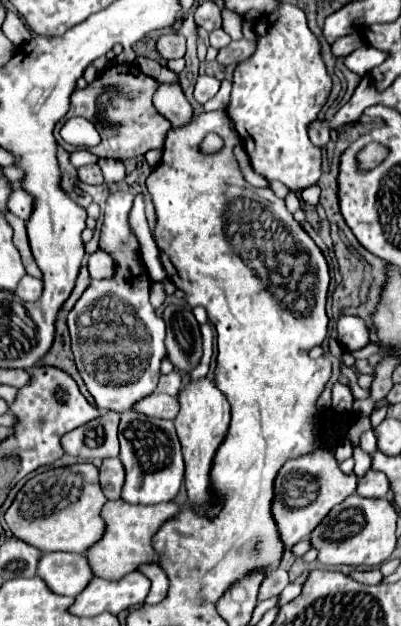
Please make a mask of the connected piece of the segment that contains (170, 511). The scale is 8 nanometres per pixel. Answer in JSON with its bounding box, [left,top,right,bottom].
[86,500,180,580]

